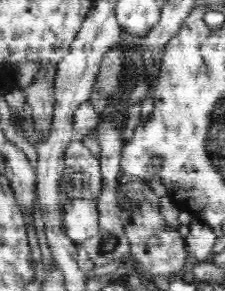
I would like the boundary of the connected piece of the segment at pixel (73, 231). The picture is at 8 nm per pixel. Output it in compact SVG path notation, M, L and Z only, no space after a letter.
M72 198L61 208L64 233L75 243L82 243L99 231L99 212L94 200Z

